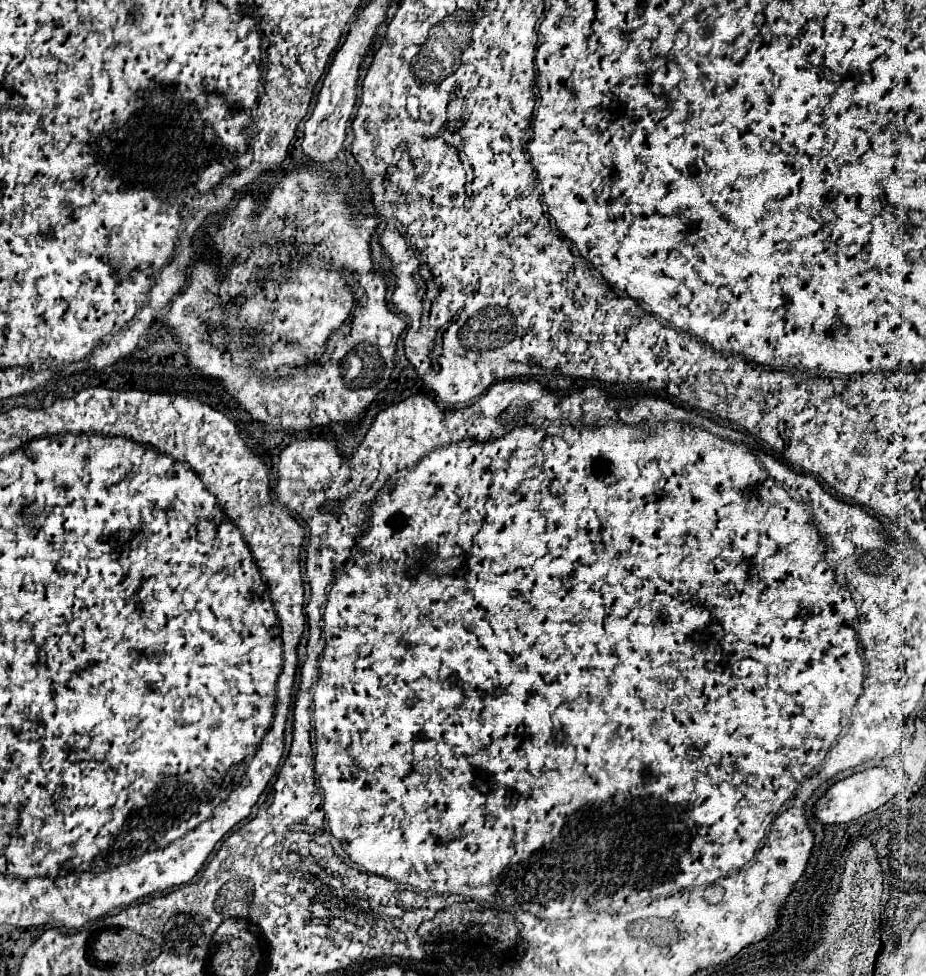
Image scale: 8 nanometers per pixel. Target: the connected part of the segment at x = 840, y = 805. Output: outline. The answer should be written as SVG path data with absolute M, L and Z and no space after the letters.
M871 767L859 773L849 775L843 781L837 781L815 805L815 815L821 823L847 823L859 819L861 815L885 805L895 793L907 785L905 771L893 771L889 767Z

